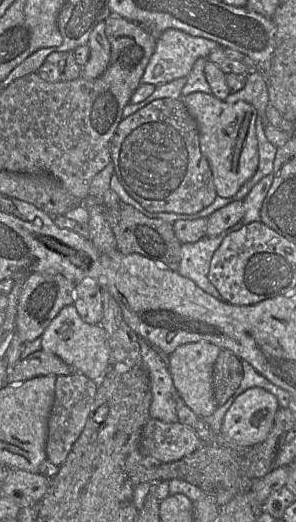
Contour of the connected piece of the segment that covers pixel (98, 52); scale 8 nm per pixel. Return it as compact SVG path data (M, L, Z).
M105 21L98 23L89 36L90 57L82 68L82 76L85 79L95 79L105 71L111 53L111 45L106 36Z

